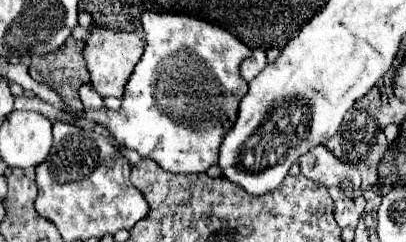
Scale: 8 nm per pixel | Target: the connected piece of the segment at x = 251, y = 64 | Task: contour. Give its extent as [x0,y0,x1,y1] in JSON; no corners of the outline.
[240,49,266,81]

